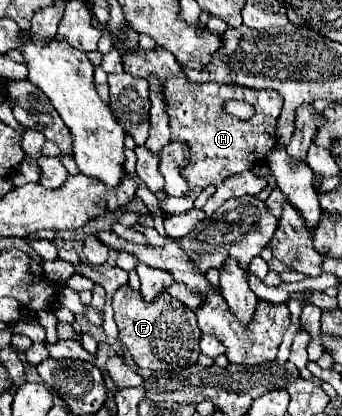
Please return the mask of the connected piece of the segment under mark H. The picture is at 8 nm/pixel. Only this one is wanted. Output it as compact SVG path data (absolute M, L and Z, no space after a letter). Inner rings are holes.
M138 47L132 55L124 55L124 69L136 77L148 77L154 73L160 77L164 87L164 97L168 103L170 115L170 131L172 139L190 143L192 155L190 163L184 169L184 177L188 183L206 187L220 185L228 175L234 175L242 169L252 169L256 163L262 163L266 153L276 147L276 119L282 111L282 95L276 91L252 91L248 87L232 85L232 83L194 83L186 77L184 67L178 59L164 51L144 51ZM226 99L244 99L255 107L255 114L248 121L234 119L224 113Z

